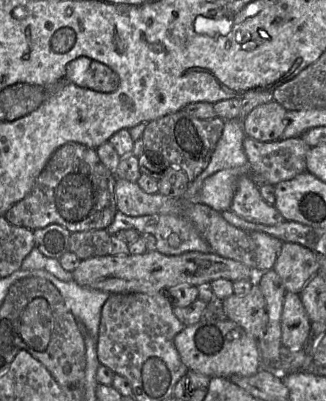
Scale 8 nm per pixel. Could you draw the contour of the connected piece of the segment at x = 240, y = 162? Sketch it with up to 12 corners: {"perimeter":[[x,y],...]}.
{"perimeter":[[243,120],[225,121],[208,166],[190,187],[218,171],[248,166]]}

